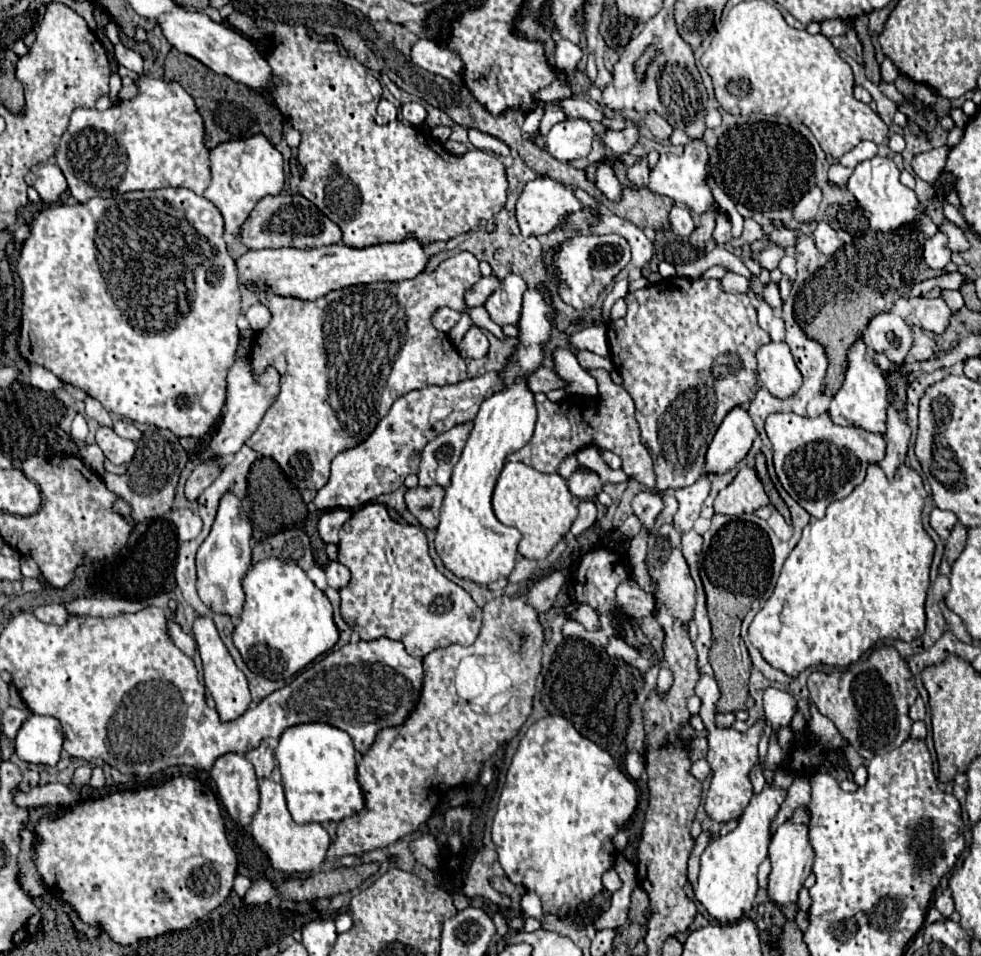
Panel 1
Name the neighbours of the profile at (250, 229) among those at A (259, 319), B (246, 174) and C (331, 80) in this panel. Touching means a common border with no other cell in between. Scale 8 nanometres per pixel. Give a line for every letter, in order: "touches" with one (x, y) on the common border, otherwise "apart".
A: apart
B: touches (254, 207)
C: touches (322, 213)

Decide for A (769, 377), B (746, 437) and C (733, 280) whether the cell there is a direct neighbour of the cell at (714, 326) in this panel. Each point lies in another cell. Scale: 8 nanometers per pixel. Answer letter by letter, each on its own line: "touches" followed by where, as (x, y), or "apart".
A: touches (756, 363)
B: touches (715, 433)
C: touches (728, 291)

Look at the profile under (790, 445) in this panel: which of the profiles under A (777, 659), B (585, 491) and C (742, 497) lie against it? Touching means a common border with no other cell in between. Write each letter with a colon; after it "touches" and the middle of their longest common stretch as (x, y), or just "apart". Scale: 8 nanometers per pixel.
A: touches (849, 494)
B: apart
C: apart

